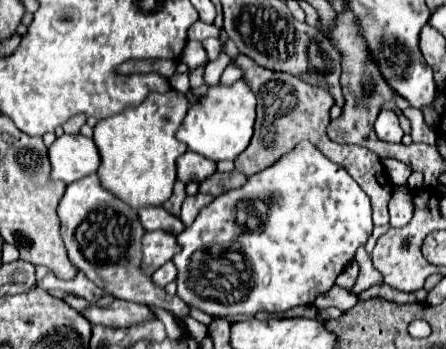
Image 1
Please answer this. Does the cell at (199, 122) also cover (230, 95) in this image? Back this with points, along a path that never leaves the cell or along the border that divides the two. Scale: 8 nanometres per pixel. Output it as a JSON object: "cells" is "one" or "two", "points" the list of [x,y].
{"cells":"one","points":[[206,122]]}

